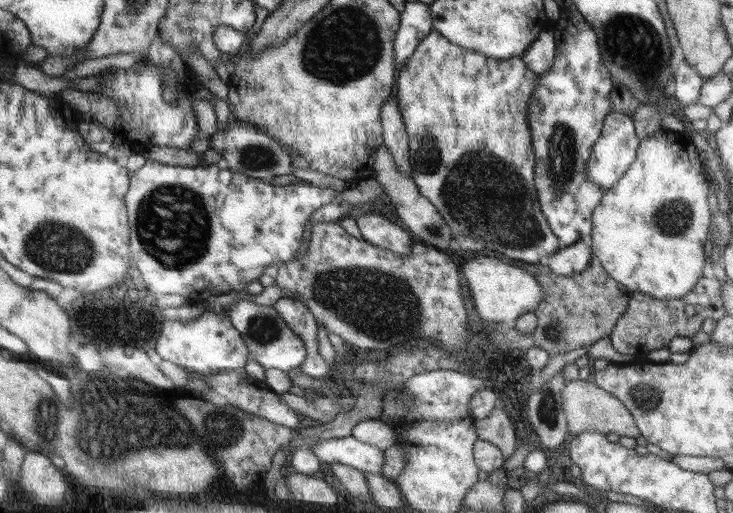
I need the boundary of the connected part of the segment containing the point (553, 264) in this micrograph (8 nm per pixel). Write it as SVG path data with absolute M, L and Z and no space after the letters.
M576 242L568 246L561 246L558 252L546 258L545 270L550 270L558 276L572 276L580 274L592 258L593 252L587 242Z

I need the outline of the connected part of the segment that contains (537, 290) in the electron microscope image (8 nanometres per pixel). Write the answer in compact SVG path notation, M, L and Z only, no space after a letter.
M483 255L468 260L463 271L470 296L474 300L474 308L483 321L504 323L517 320L528 312L534 312L541 303L543 288L532 274L520 267L520 263L506 264L498 258Z

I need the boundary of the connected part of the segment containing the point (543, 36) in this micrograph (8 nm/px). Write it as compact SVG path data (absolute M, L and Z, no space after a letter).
M544 30L524 51L522 57L534 74L543 75L548 72L554 62L557 44L553 31Z

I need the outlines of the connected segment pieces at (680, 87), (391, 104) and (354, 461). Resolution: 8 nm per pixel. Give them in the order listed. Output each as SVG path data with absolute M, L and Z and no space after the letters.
M682 60L678 68L674 70L673 96L676 98L678 104L694 104L700 96L700 89L704 84L704 78L695 68L692 68L686 60Z
M396 96L383 102L384 144L391 151L399 171L411 178L410 139Z
M355 438L328 439L318 441L311 451L325 464L347 464L361 470L382 475L384 449L364 444Z

